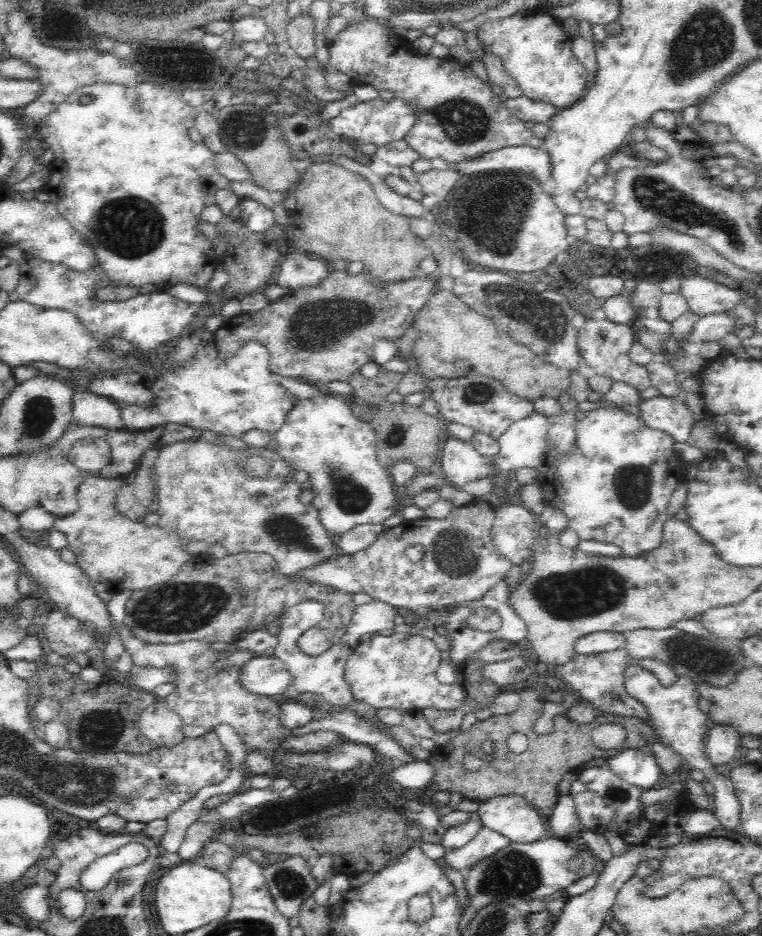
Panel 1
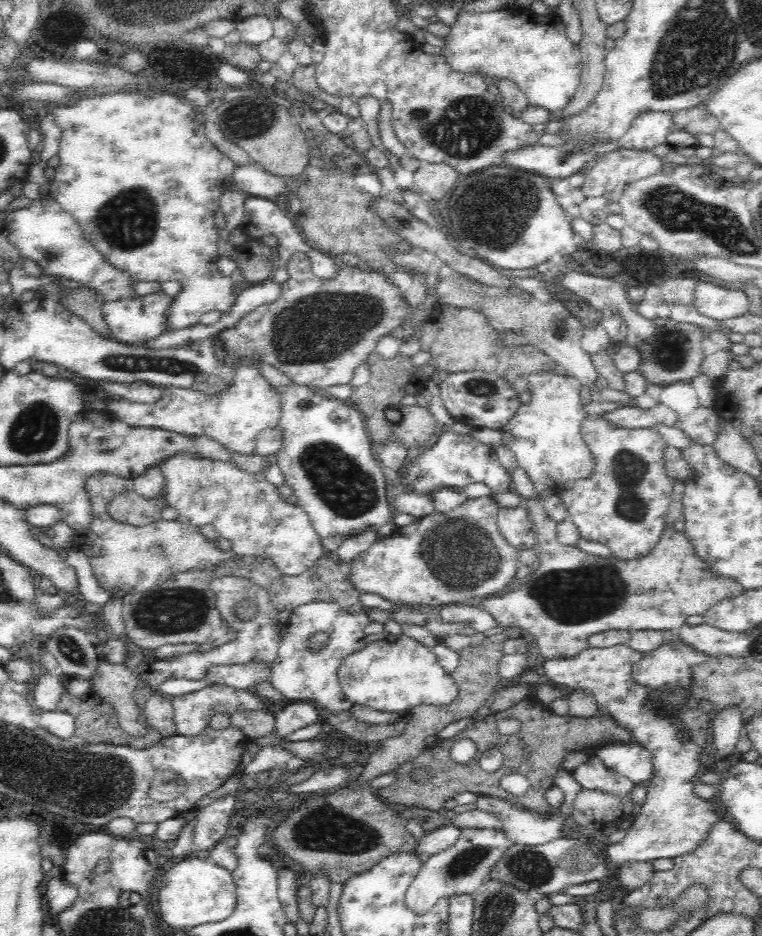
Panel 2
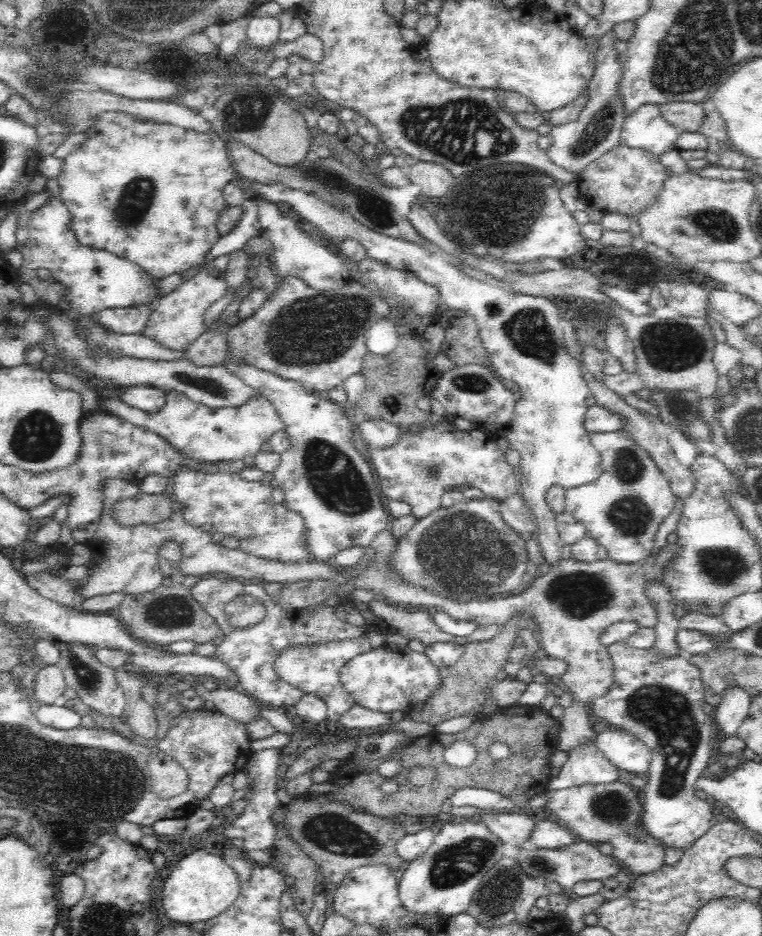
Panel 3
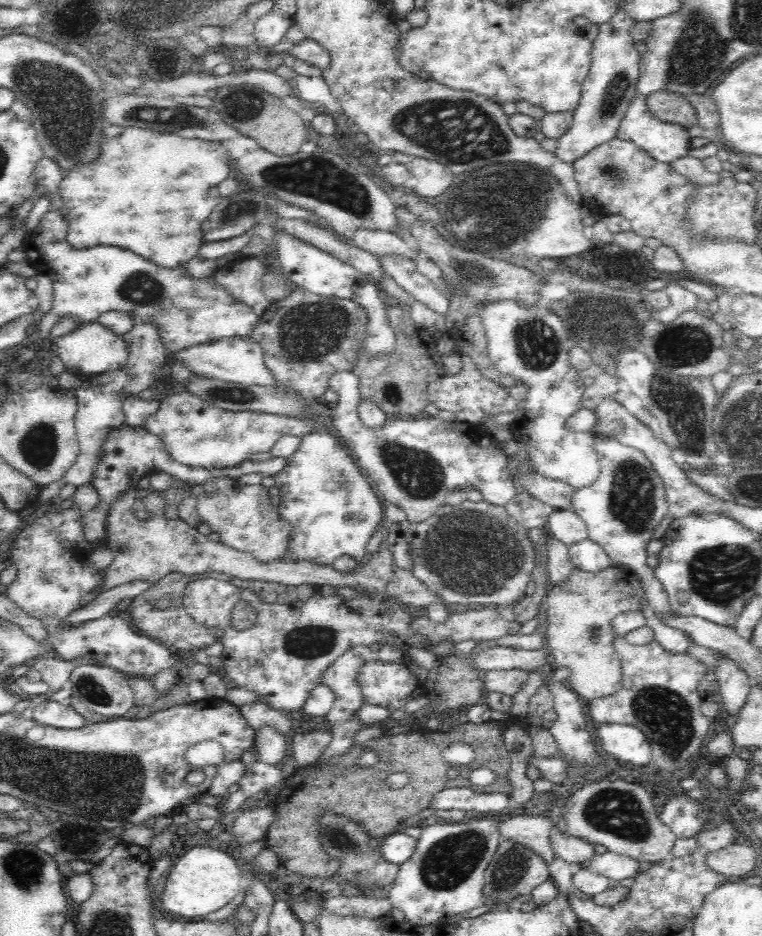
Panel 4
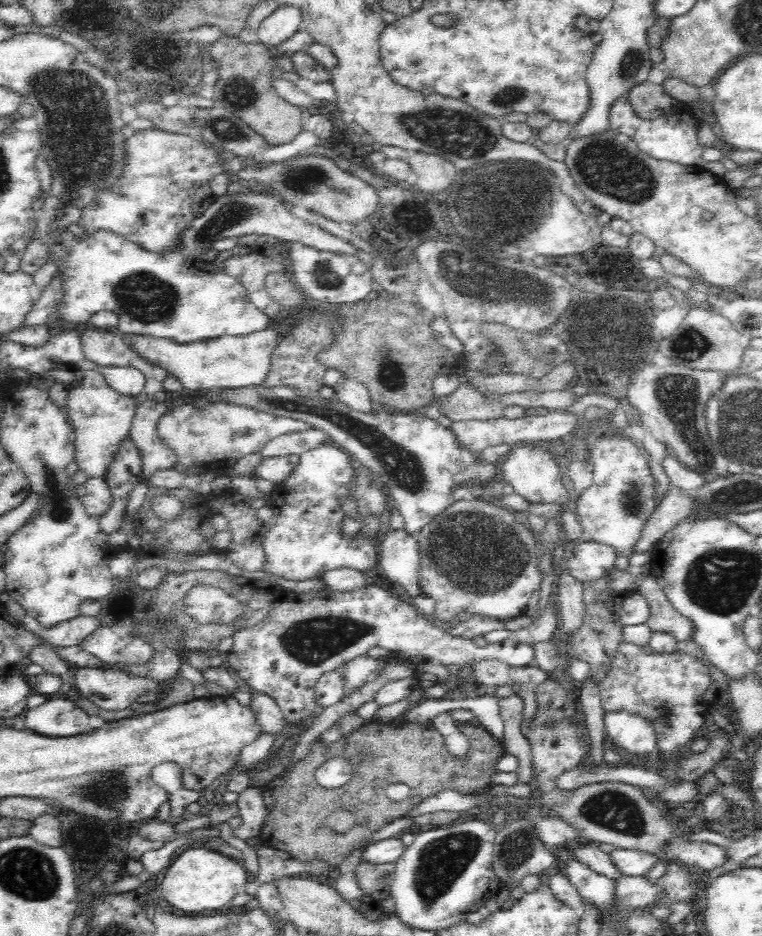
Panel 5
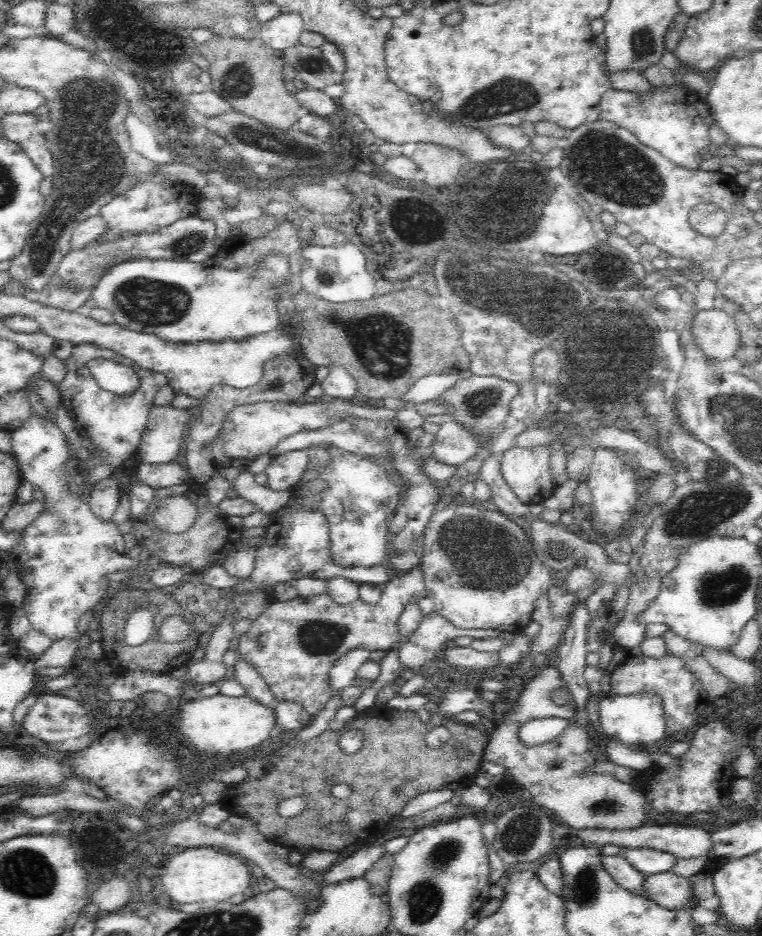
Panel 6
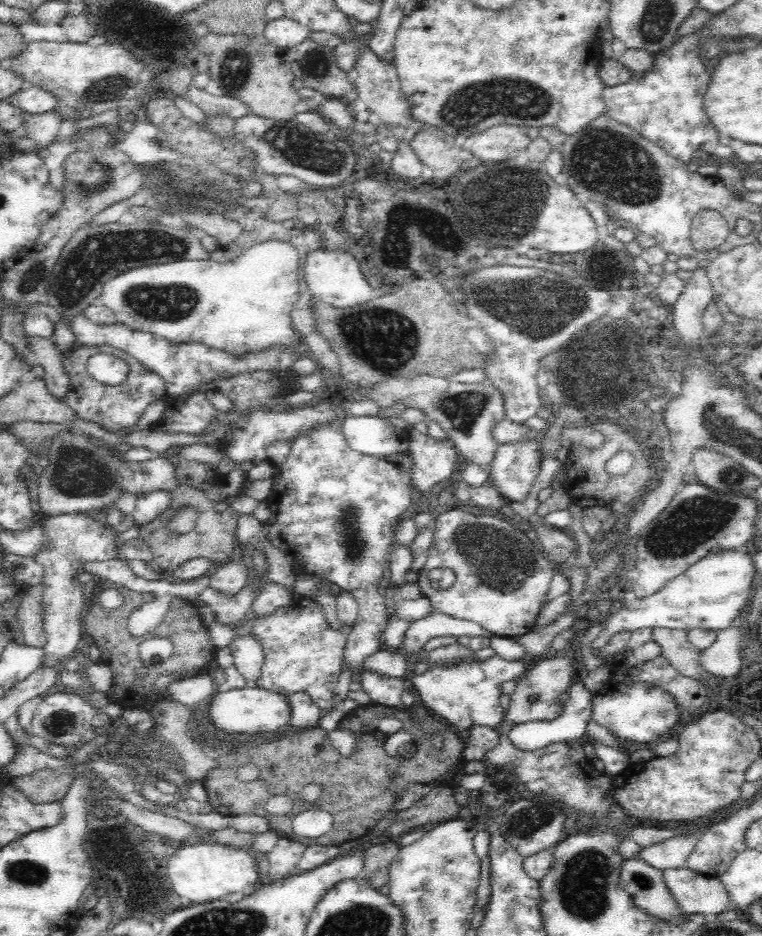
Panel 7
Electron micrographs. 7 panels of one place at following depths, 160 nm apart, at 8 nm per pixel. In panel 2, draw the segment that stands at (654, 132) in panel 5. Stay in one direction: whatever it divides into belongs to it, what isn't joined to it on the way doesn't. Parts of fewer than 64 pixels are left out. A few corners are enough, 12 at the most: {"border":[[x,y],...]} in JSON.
{"border":[[645,112],[617,143],[651,151],[676,129],[673,113]]}

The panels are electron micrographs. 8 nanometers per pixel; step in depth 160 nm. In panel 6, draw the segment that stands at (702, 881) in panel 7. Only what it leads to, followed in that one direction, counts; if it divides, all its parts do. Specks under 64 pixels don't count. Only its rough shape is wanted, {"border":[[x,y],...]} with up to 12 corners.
{"border":[[672,871],[645,876],[640,890],[674,911],[692,896],[690,879]]}

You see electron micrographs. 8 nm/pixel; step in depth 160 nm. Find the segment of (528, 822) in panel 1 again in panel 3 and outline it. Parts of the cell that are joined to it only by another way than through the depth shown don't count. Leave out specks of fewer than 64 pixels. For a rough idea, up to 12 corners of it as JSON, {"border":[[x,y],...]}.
{"border":[[549,820],[534,824],[528,842],[558,849],[577,837]]}

